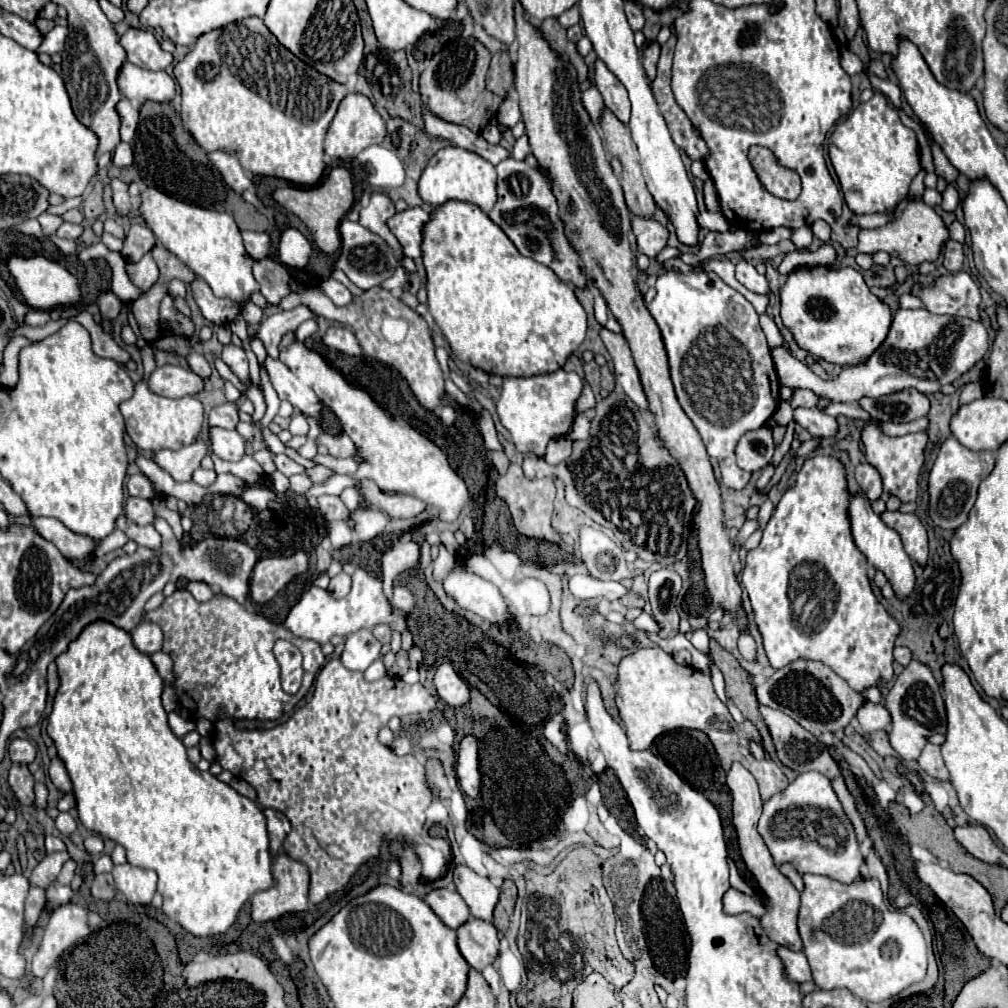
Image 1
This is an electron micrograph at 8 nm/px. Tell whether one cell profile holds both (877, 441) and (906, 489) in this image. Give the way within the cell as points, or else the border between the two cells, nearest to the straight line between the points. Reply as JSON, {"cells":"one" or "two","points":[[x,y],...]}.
{"cells":"one","points":[[912,461],[909,484]]}

